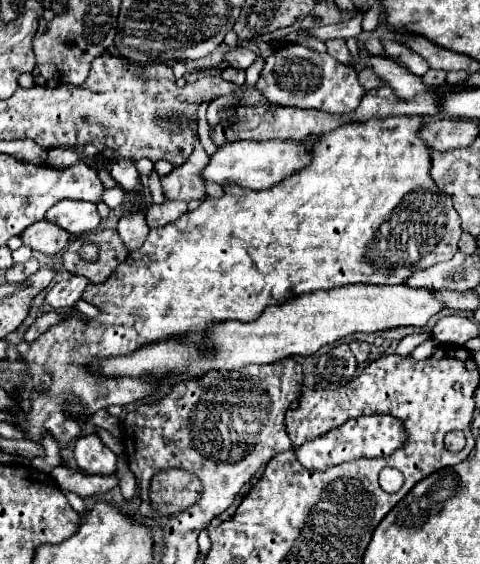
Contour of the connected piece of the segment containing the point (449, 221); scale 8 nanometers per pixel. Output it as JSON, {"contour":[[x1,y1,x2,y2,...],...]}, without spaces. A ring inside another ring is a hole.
{"contour":[[386,117,386,119,368,119,364,123,344,123,340,125,336,131,332,133,324,133,318,137,318,141,312,145,312,161,298,173,288,175,286,179,282,179,280,183,276,183,270,189,264,191,254,191,254,189,246,189,246,187,236,187,236,185,226,185,224,187,224,195,214,199,208,197,206,201,202,201,202,205,194,211,186,211,182,217,178,217,176,221,170,221,168,225,164,225,162,229,152,229,146,243,128,253,128,259,100,285,96,285,96,291,88,291,88,295,84,295,84,299,92,305,96,305,102,315,92,319,88,325,82,325,80,319,70,319,64,321,56,327,52,327,50,331,42,333,38,337,38,341,32,343,32,347,22,355,24,361,30,363,30,379,32,379,32,389,30,389,30,379,26,381,26,387,20,391,20,401,16,403,22,413,18,415,18,423,20,429,26,431,28,439,32,441,40,441,40,437,50,431,56,441,68,443,70,439,78,437,80,431,80,423,84,423,84,419,92,413,96,413,98,409,104,409,108,405,128,405,136,399,144,399,146,395,152,393,152,383,156,381,154,377,146,377,146,381,142,383,140,379,132,379,132,377,94,377,90,375,84,365,90,363,96,357,108,357,108,355,126,355,132,349,150,343,150,341,160,341,160,339,168,339,168,337,176,337,176,335,196,335,200,333,208,321,226,321,226,319,238,319,238,321,254,321,260,317,260,313,268,307,268,305,280,305,286,299,292,299,292,295,302,295,302,293,312,293,318,289,332,289,332,287,342,287,342,285,350,285,350,283,404,283,404,279,408,279,408,275,412,275,414,271,420,269,428,269,436,263,448,261,458,253,458,239,462,235,462,227,460,227,460,217,452,205,452,197,442,193,440,187,434,183,434,179,430,177,430,169,432,169,432,159,430,153,432,149,420,139,420,129,424,125,424,117]]}

